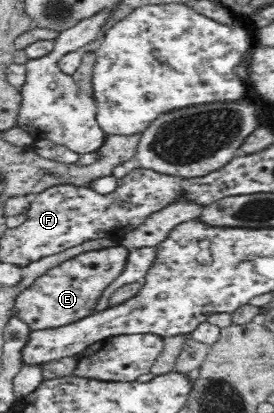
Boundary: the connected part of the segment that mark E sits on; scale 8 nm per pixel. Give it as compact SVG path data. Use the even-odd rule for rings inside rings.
M117 244L102 250L86 251L51 267L16 297L16 313L35 331L66 326L91 315L106 287L123 273L129 252L125 246Z

